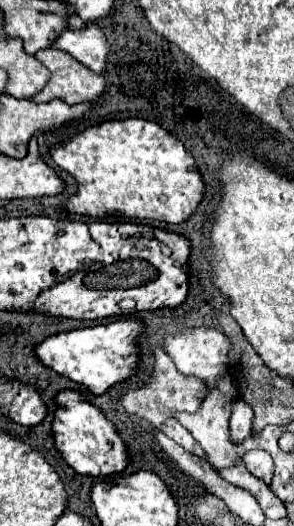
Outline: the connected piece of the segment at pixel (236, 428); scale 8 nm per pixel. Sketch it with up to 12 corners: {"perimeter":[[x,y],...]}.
{"perimeter":[[243,398],[233,402],[231,442],[241,444],[253,428],[253,408]]}

